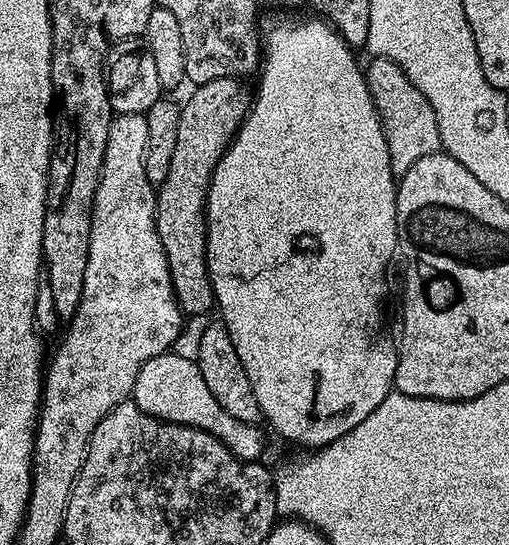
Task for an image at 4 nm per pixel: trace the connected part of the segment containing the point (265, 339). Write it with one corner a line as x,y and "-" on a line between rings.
310,16
307,22
282,22
279,26
274,26
270,31
264,34
264,57
260,62
260,75
262,74
262,83
258,86
258,95
255,93
252,98
252,105
246,118
239,126
237,134
234,135
234,141
227,146
222,154
222,159
216,164
216,168
210,177
210,187
206,193
206,267
210,273
210,283
214,286
214,300
217,313
220,315
220,321
225,326
226,331
232,336
232,344
236,344
236,356
240,356
240,364
244,364
244,372
248,376
248,384
252,384
252,393
256,395
256,404
260,404
260,412
264,422
267,422
276,433
282,438
287,438
290,442
299,442
302,446
314,446
310,448
321,448
327,446
330,442
340,440
348,432
352,432
356,416
361,416
372,412
394,390
394,377
396,376
396,364
398,363
398,346
390,338
382,335
382,301
386,298
386,269
390,266
390,261
396,258
398,249
398,221
396,220
396,196
398,187
396,185
396,176
408,172
416,160
424,160
424,156
436,154
442,150
442,141
440,140
440,128
436,124
436,112
432,112
432,104
408,80
408,76
400,69
395,62
387,58
377,56
371,57
370,63
366,66
366,78
362,75
362,70
358,67
358,62
354,59
355,51
342,38
342,35
330,25
329,22
318,16

